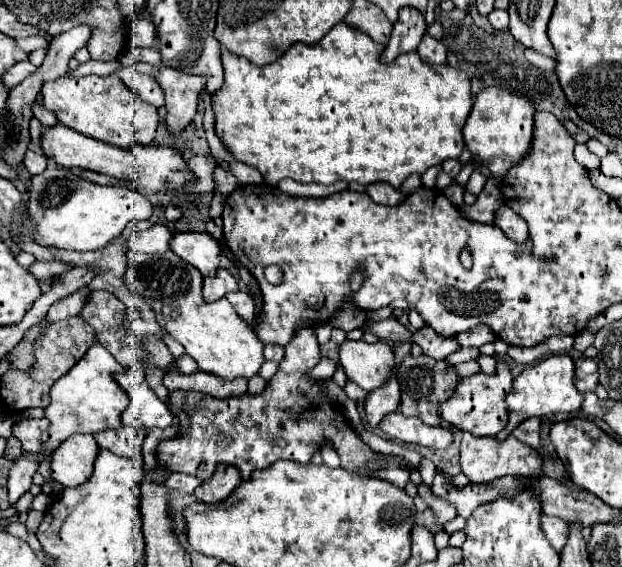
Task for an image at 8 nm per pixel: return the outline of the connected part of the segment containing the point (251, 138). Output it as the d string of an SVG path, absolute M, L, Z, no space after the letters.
M346 22L336 24L320 42L316 44L292 44L276 62L264 64L264 66L254 66L250 60L244 56L232 54L230 50L222 48L222 64L224 64L224 84L218 92L212 96L212 108L214 108L214 128L216 136L220 142L228 148L228 152L238 160L248 166L254 166L266 184L278 184L284 178L292 178L296 182L316 182L316 184L334 184L338 180L344 182L358 182L362 186L374 184L374 182L388 182L394 188L400 188L400 184L410 176L410 174L424 174L430 166L442 164L446 158L458 158L460 152L464 150L464 140L462 140L462 126L470 114L472 108L472 96L470 96L470 80L468 76L452 66L430 66L422 64L420 56L416 52L402 54L398 60L390 64L380 62L380 52L382 44L370 40L362 30L356 30L348 26Z

